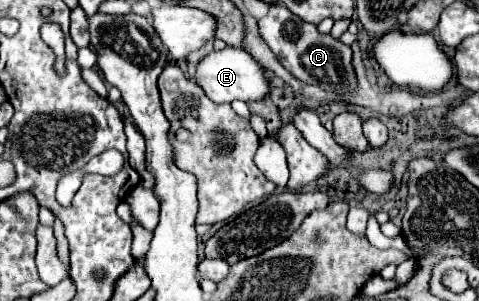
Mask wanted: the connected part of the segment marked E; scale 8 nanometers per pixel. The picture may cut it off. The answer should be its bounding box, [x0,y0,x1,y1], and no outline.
[196,46,272,104]

